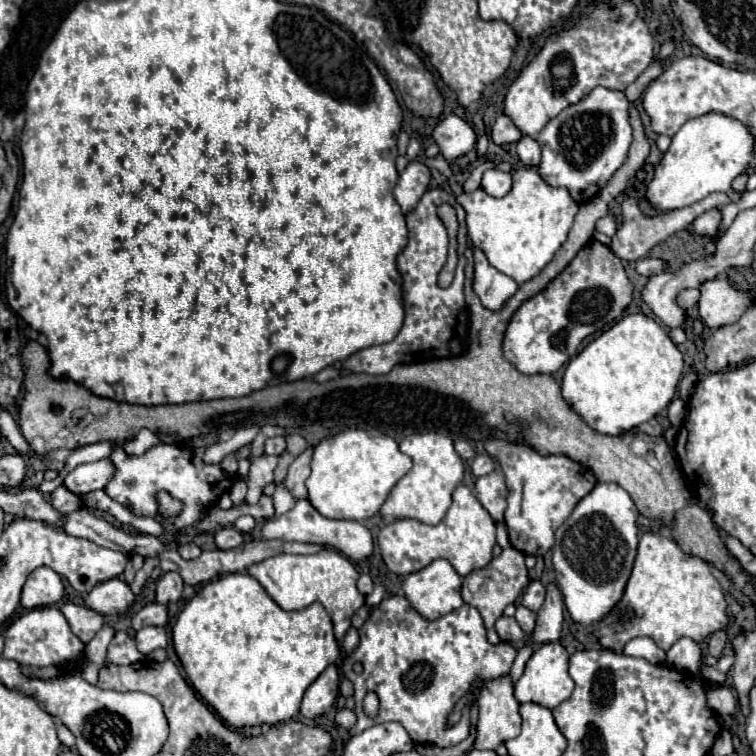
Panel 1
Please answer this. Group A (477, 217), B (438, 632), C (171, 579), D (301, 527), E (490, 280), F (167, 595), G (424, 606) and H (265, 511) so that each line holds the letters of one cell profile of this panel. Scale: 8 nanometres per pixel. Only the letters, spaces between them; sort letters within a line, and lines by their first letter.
A
B
C F
D
E
G
H

